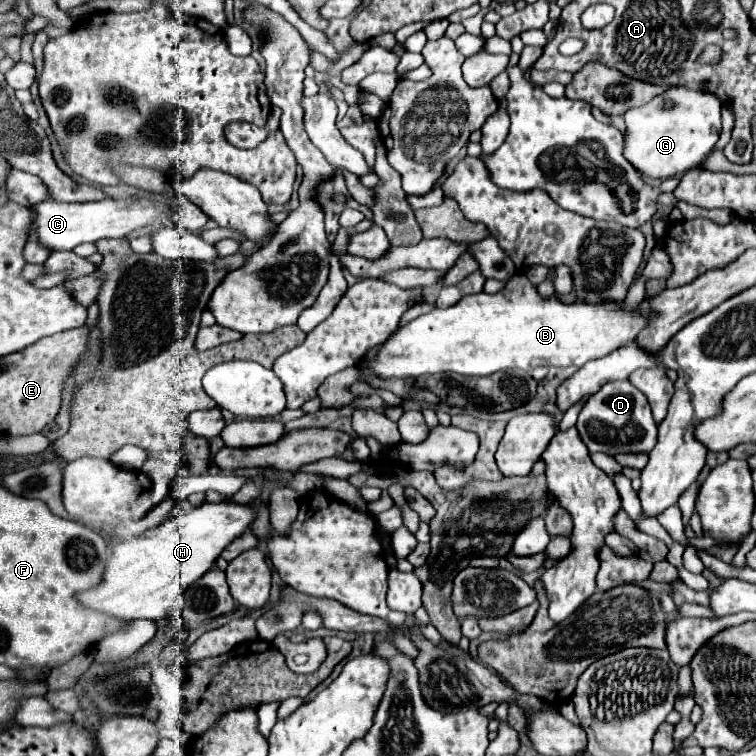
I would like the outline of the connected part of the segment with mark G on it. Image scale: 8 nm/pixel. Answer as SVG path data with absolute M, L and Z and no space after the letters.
M681 86L667 90L645 106L627 110L623 116L629 130L625 136L625 158L649 178L683 176L687 170L697 168L717 144L721 134L721 106L723 102L715 94Z

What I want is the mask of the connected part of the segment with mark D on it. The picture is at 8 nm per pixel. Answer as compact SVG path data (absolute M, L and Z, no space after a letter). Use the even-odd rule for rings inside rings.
M629 380L609 382L593 394L579 414L577 430L589 452L605 452L609 456L637 452L647 454L657 442L657 424L653 422L649 402Z

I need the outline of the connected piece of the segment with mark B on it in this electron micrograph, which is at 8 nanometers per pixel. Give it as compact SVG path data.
M515 274L507 282L507 286L497 294L469 294L463 296L457 304L449 308L433 308L429 314L419 316L417 320L409 322L407 326L393 332L393 336L383 344L381 352L375 360L361 364L361 380L365 380L367 374L379 374L379 376L397 376L397 378L419 378L423 374L435 374L435 372L455 372L465 376L489 376L499 370L533 370L537 366L575 366L581 368L589 360L601 358L627 342L635 340L639 330L643 330L649 324L649 316L645 316L637 306L625 308L619 302L601 302L601 304L589 304L589 302L561 302L559 296L541 296L537 288L529 282L525 274Z

